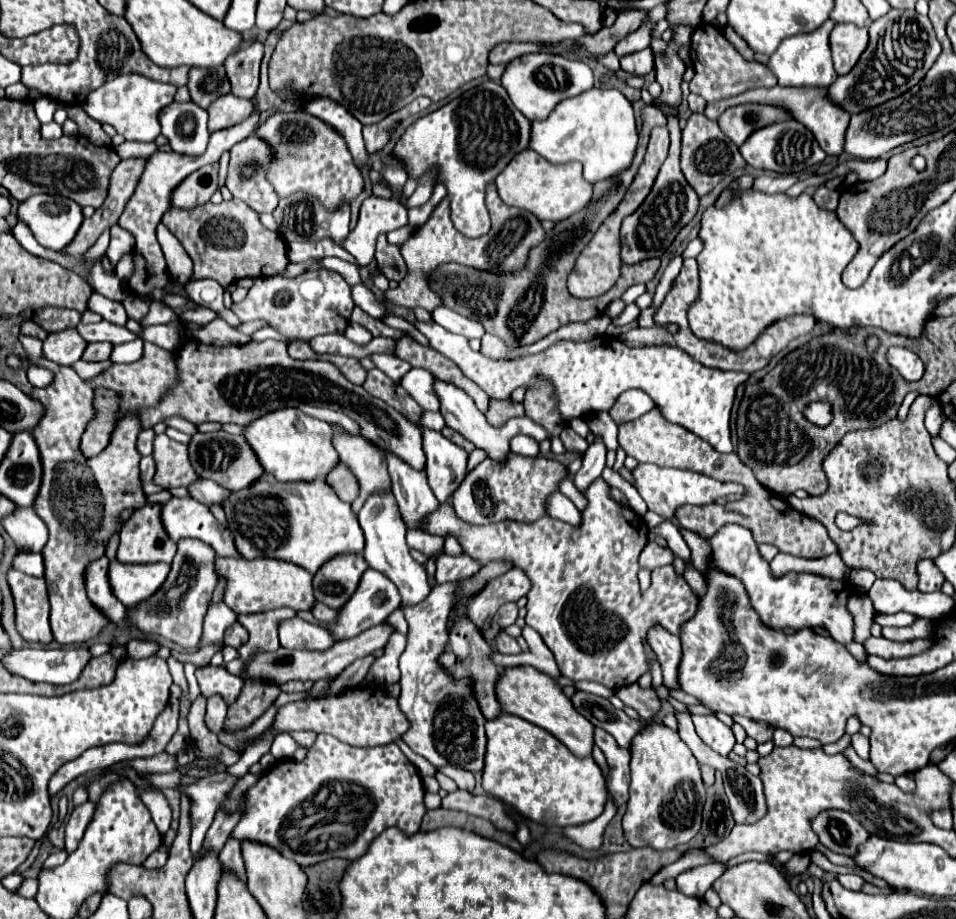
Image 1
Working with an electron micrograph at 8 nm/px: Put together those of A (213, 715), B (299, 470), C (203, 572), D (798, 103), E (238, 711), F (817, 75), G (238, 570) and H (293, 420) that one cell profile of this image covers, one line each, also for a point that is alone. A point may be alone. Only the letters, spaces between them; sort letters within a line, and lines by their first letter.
A
B H
C
D
E
F
G

